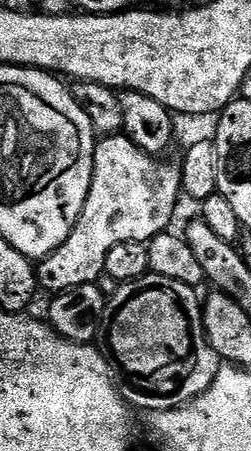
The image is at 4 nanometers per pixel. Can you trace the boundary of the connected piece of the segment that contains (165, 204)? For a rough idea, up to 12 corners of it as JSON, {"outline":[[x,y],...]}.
{"outline":[[125,134],[95,145],[91,189],[40,289],[94,284],[121,242],[172,227],[178,163]]}

